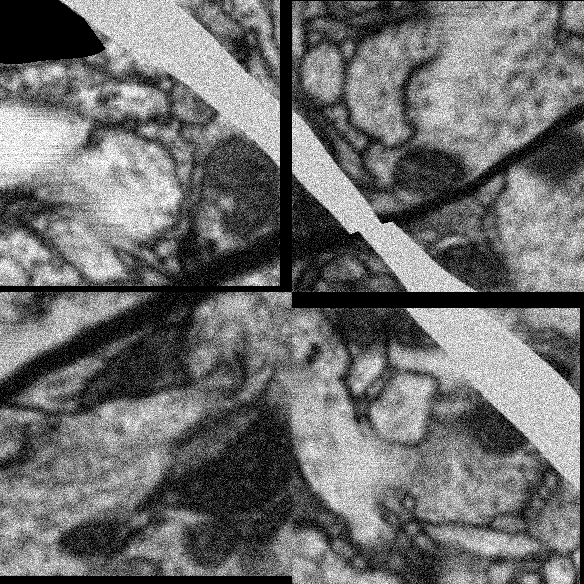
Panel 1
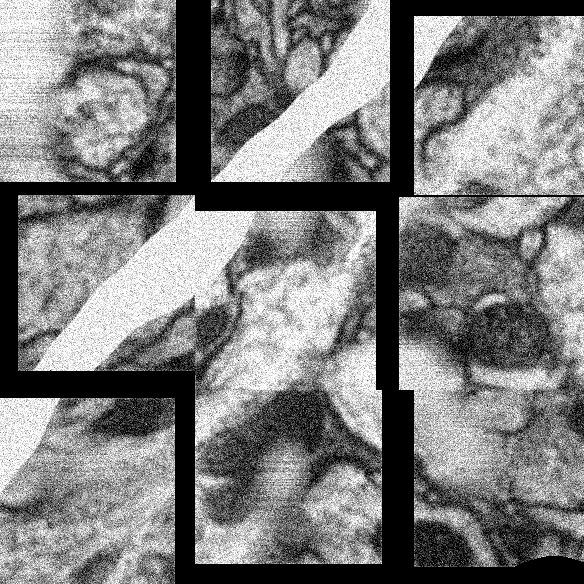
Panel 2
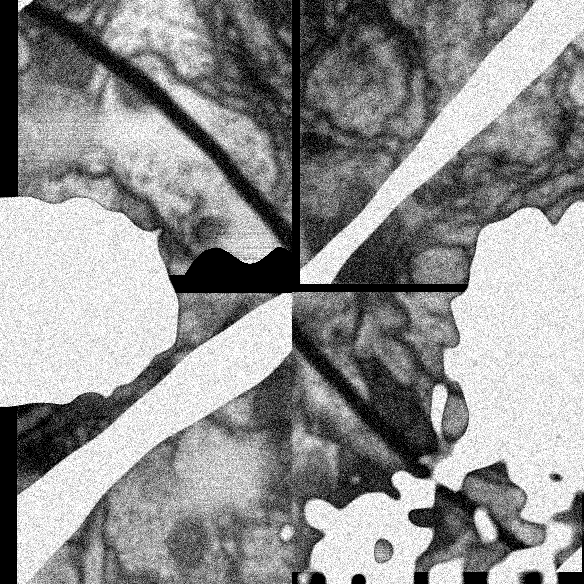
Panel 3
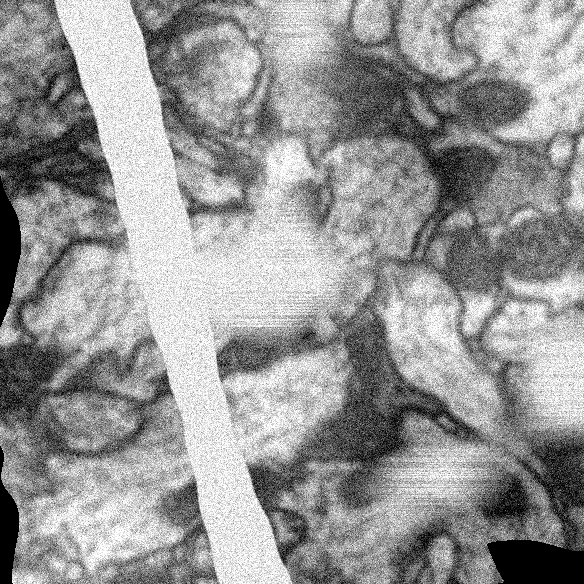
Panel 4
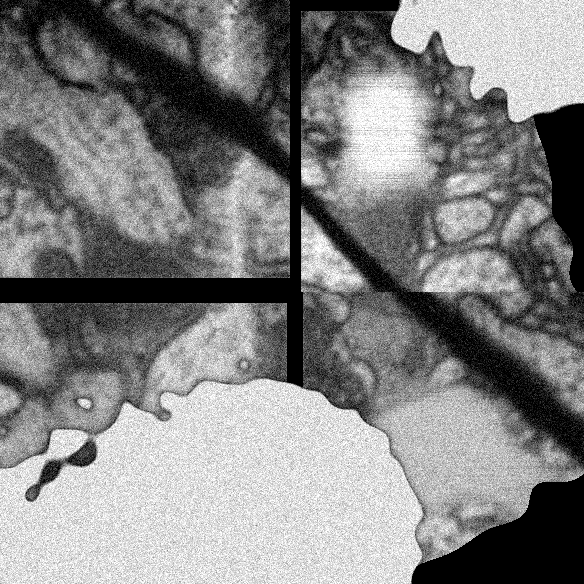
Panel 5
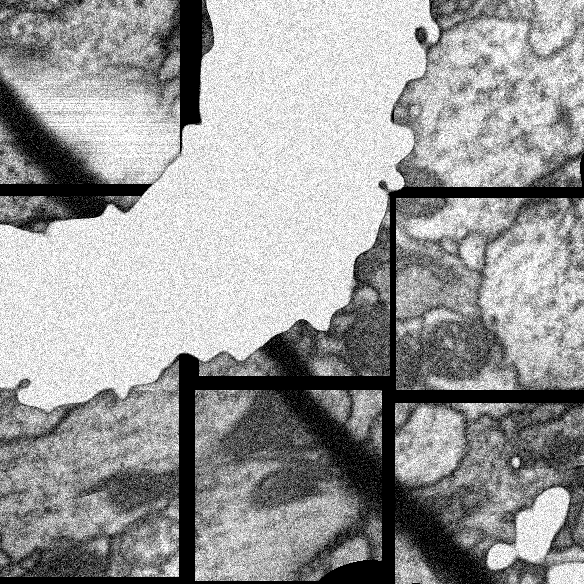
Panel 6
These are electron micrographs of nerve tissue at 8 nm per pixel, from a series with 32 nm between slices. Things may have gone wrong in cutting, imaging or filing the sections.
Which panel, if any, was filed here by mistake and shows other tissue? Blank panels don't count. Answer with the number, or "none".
none

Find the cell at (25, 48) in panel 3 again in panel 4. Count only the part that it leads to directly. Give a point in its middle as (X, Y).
(460, 218)

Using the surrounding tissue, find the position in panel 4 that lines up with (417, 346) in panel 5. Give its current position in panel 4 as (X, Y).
(525, 166)

